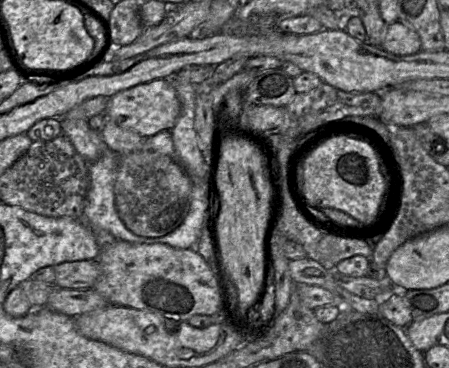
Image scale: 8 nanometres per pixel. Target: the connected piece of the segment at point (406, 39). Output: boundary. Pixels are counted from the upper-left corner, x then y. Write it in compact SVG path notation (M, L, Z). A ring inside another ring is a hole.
M399 21L386 26L381 48L397 56L414 55L422 50L419 35Z

